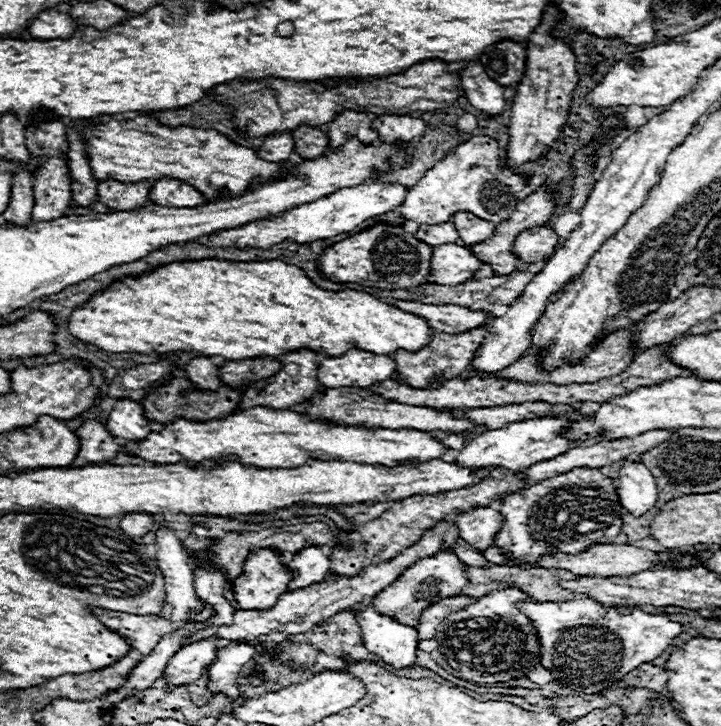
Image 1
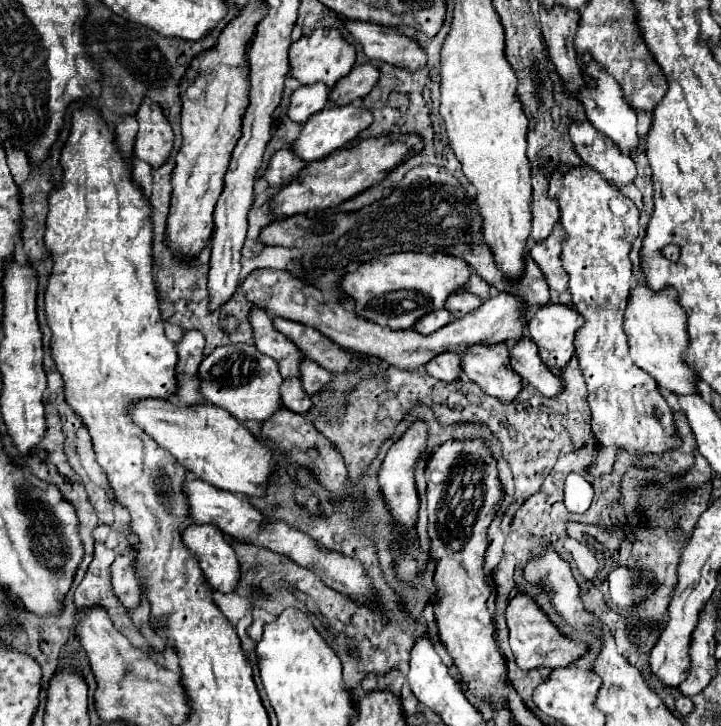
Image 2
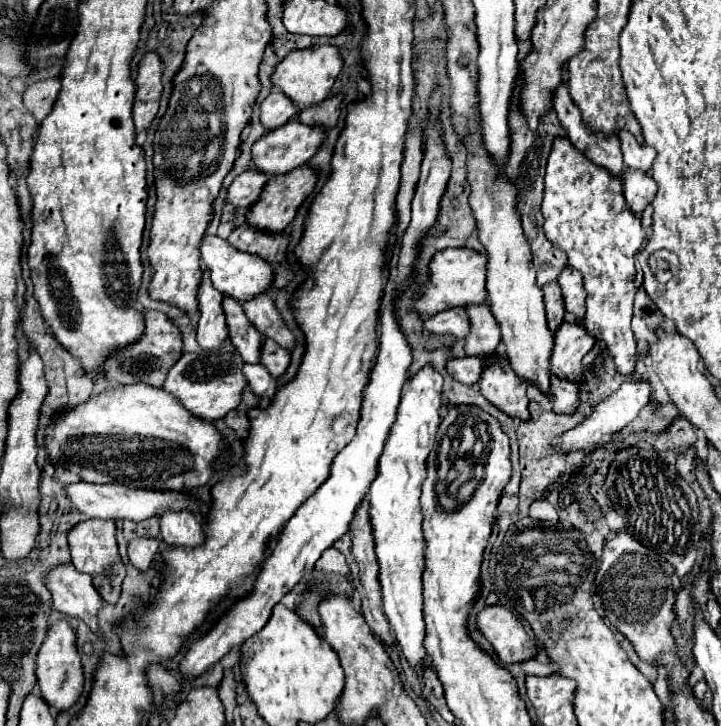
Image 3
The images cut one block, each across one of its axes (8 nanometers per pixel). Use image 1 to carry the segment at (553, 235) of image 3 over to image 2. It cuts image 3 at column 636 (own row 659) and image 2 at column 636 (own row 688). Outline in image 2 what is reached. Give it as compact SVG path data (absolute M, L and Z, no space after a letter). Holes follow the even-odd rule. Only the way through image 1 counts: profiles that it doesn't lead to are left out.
M587 166L581 168L572 168L568 170L564 176L554 170L552 178L550 178L550 196L558 198L558 206L560 206L560 218L562 218L562 226L568 232L568 238L564 242L564 250L562 250L562 264L570 276L570 294L572 294L572 302L574 308L584 316L584 326L576 332L576 356L580 360L580 368L584 372L586 384L588 384L588 404L592 410L592 432L594 432L594 440L598 446L598 456L596 460L592 460L586 470L592 476L604 476L612 472L612 466L616 462L616 456L620 450L628 452L632 458L644 458L648 454L652 456L664 456L664 452L674 450L682 444L678 432L676 432L676 422L674 422L674 414L672 408L666 404L664 396L660 394L658 384L652 380L650 374L642 372L632 360L630 360L630 352L628 352L628 340L626 334L622 330L622 322L624 322L624 308L628 302L628 294L630 294L630 280L632 280L632 264L628 258L628 252L634 244L634 240L638 238L638 208L630 202L630 210L626 216L618 218L610 212L608 202L618 196L620 192L610 186L603 177Z

